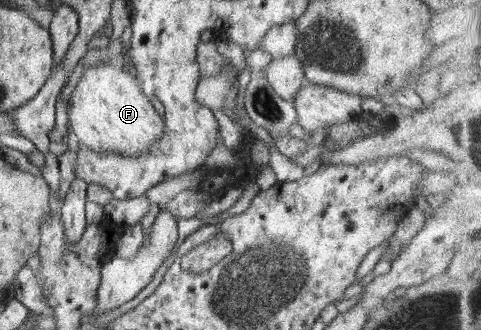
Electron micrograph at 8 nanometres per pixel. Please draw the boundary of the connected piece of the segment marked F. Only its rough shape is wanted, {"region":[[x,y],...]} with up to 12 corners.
{"region":[[98,62],[67,104],[80,143],[138,157],[167,129],[134,73]]}

